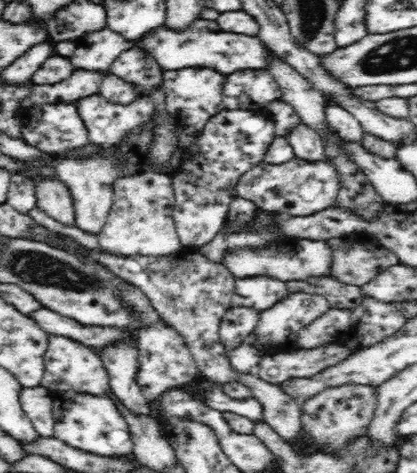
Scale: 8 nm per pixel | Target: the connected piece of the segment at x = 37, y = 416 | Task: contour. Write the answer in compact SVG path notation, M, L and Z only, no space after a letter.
M38 387L23 388L22 393L23 412L32 421L34 429L40 437L53 437L53 407L52 393L47 388Z

